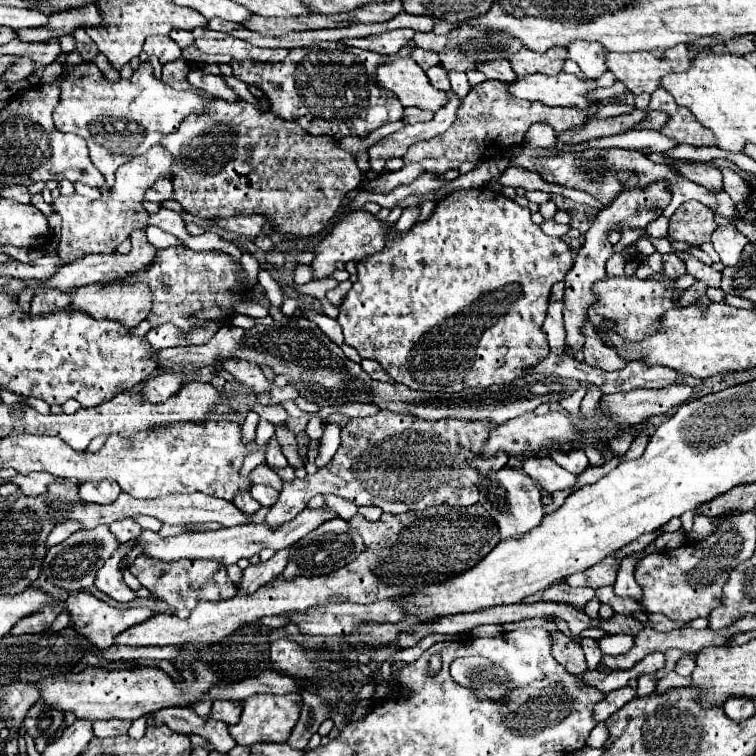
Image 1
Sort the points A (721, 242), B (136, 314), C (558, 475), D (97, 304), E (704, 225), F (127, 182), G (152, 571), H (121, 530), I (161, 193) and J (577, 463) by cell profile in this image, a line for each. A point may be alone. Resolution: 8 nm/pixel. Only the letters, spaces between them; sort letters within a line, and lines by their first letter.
A
B D
C
E
F
G
H
I
J

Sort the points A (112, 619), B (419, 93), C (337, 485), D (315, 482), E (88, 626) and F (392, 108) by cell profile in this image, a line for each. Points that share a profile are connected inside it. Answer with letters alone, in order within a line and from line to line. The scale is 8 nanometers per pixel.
A E
B
C D
F

